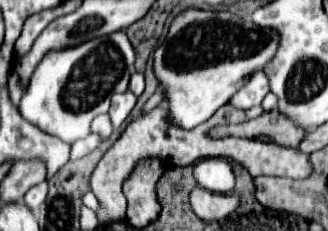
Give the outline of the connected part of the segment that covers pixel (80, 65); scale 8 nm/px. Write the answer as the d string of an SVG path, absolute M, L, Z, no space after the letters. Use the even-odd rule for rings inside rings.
M114 32L96 40L88 40L76 48L56 50L50 52L36 68L30 88L24 92L20 100L20 114L34 126L38 126L42 132L60 138L66 144L72 144L80 138L86 138L90 134L90 124L96 116L106 114L110 108L110 98L114 92L126 92L130 74L134 72L136 52L124 32Z

